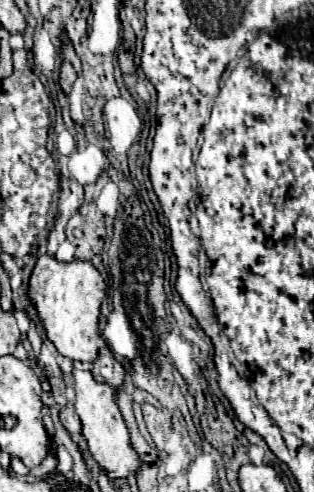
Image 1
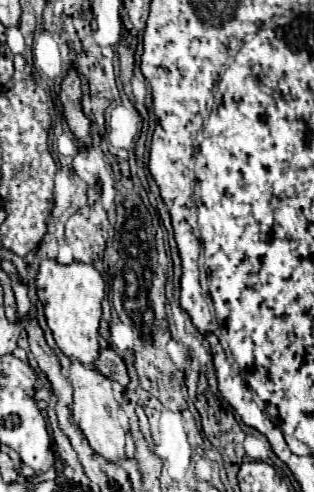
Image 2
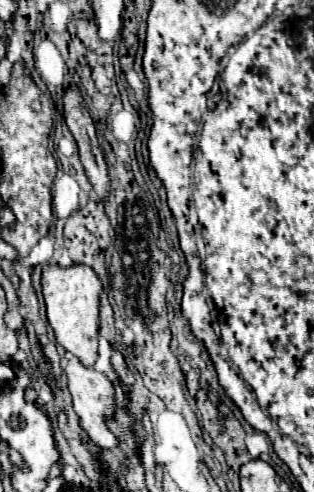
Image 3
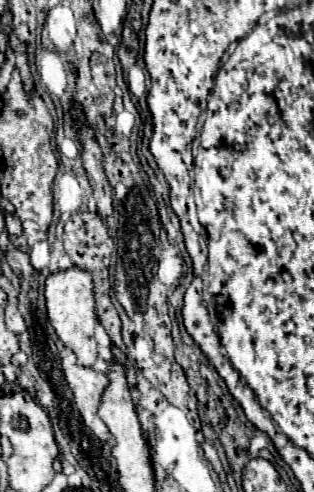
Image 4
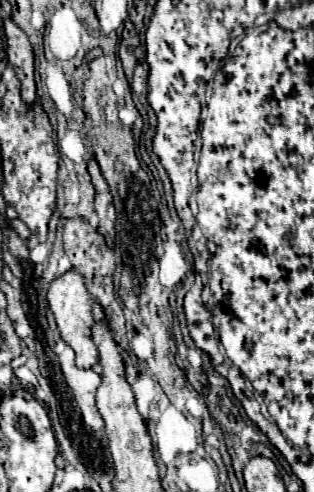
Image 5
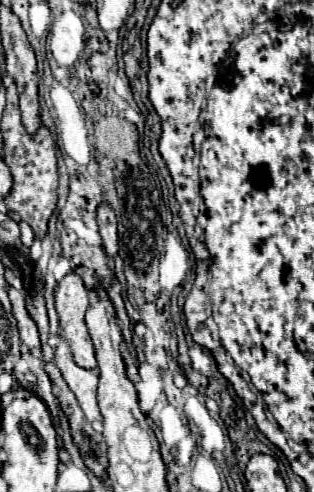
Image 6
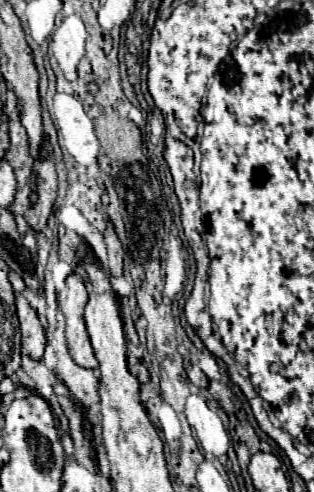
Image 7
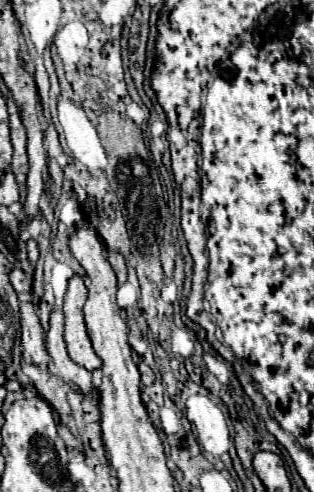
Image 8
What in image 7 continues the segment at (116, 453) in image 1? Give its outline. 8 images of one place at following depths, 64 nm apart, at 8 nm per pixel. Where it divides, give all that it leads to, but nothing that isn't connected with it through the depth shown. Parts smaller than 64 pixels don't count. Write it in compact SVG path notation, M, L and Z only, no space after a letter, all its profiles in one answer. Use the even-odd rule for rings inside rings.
M58 322L50 346L54 348L56 354L56 370L62 378L62 382L70 388L74 398L78 398L84 408L90 408L94 402L98 402L98 380L94 378L94 372L88 368L78 366L66 348L66 338L64 338L64 324Z

